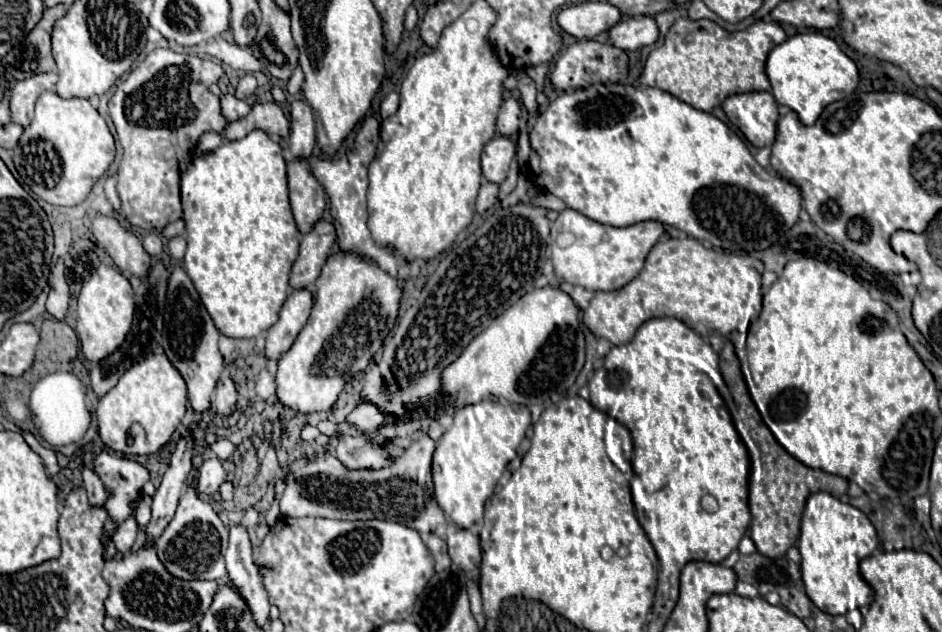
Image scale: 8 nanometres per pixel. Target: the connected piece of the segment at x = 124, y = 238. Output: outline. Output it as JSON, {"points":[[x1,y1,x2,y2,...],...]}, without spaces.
{"points":[[98,215,92,223,92,231,120,271,138,279,144,279,150,273,152,259,144,253,138,237,128,233,116,219]]}

